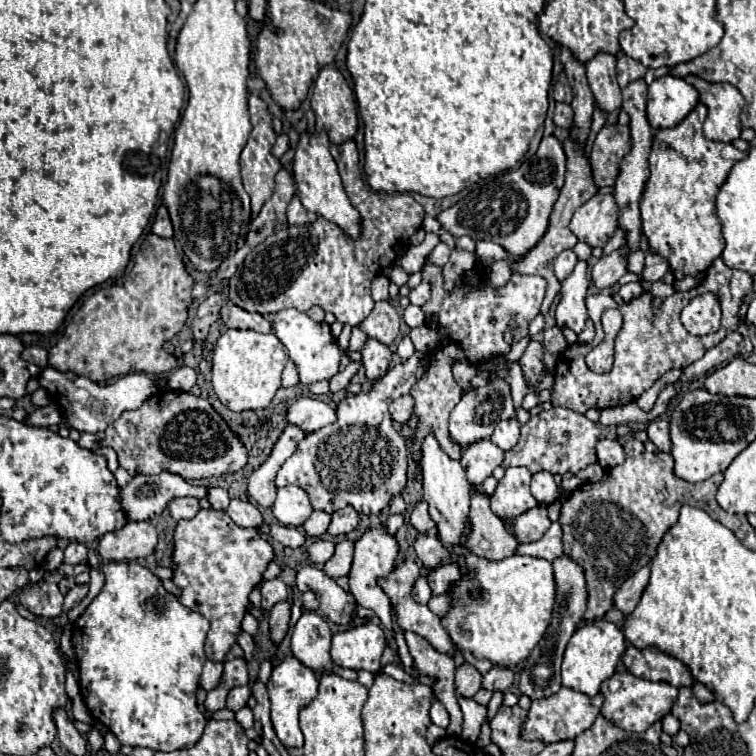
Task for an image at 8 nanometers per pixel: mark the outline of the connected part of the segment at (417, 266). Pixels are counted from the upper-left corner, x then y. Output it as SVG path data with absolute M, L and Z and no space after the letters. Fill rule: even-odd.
M426 234L426 240L418 246L410 246L400 258L398 258L398 264L408 272L408 274L416 274L422 270L424 266L424 260L426 256L432 252L432 248L436 246L438 242L438 236L436 234Z

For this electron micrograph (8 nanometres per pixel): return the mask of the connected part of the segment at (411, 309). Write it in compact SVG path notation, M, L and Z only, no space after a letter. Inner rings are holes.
M408 306L406 310L404 310L404 322L410 326L410 328L416 328L416 326L422 326L424 324L424 314L422 314L422 310L418 308L418 306Z

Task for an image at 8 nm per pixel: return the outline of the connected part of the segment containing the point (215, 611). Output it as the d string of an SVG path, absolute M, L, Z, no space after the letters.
M200 510L192 520L180 520L174 532L172 570L174 584L182 590L178 600L182 606L200 612L210 620L206 638L206 658L222 662L230 646L236 642L240 622L246 614L248 594L262 582L268 562L274 558L272 546L256 528L238 526L226 512Z

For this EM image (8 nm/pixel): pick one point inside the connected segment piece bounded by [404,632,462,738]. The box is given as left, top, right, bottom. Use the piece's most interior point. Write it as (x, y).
(429, 662)

